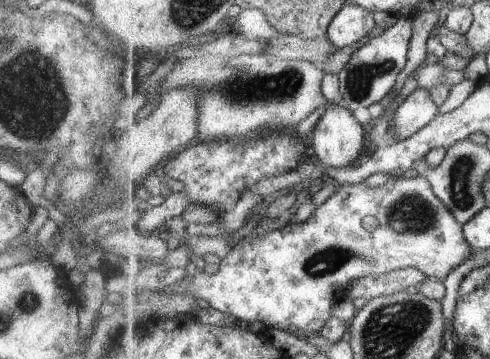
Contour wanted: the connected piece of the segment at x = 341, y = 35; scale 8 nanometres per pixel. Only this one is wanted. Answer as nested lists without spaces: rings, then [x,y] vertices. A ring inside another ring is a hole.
[[[346,2],[328,28],[329,40],[339,48],[353,46],[369,32],[376,30],[375,16],[363,6]]]

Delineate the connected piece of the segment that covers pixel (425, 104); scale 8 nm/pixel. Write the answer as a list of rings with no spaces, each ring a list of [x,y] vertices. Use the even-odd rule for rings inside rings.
[[[417,87],[400,104],[395,118],[395,138],[398,143],[407,140],[425,128],[437,115],[439,107],[435,104],[429,89]]]

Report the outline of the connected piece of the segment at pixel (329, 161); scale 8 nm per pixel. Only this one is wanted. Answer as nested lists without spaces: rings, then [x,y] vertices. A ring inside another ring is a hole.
[[[330,104],[313,130],[312,154],[327,166],[351,167],[367,148],[365,131],[348,108]]]

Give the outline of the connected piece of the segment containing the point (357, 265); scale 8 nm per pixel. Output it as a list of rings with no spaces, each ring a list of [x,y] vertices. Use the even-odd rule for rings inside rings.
[[[401,174],[400,176],[393,176],[391,180],[387,181],[385,186],[375,186],[375,188],[369,188],[363,183],[349,184],[347,182],[340,184],[338,189],[334,191],[320,206],[318,206],[313,212],[313,216],[301,224],[286,224],[279,230],[273,230],[267,232],[267,234],[259,234],[259,232],[249,232],[246,236],[242,237],[235,246],[233,246],[229,252],[221,259],[219,263],[219,270],[214,274],[205,274],[205,272],[199,272],[191,286],[184,285],[185,294],[189,296],[195,296],[195,298],[202,298],[209,302],[211,307],[215,310],[231,314],[239,321],[244,320],[247,322],[259,321],[266,325],[266,329],[283,329],[287,332],[300,336],[315,336],[323,330],[325,322],[333,316],[330,314],[329,308],[333,308],[333,303],[337,299],[343,297],[345,292],[349,291],[351,284],[355,280],[362,279],[365,276],[381,276],[382,274],[405,270],[406,268],[416,268],[421,270],[423,274],[427,276],[444,281],[449,272],[465,262],[465,260],[471,258],[471,252],[473,247],[467,242],[464,234],[464,225],[455,218],[454,213],[447,208],[446,204],[443,204],[442,200],[439,200],[437,194],[435,194],[434,188],[431,186],[430,180],[427,180],[425,176],[410,176],[407,174]]]

